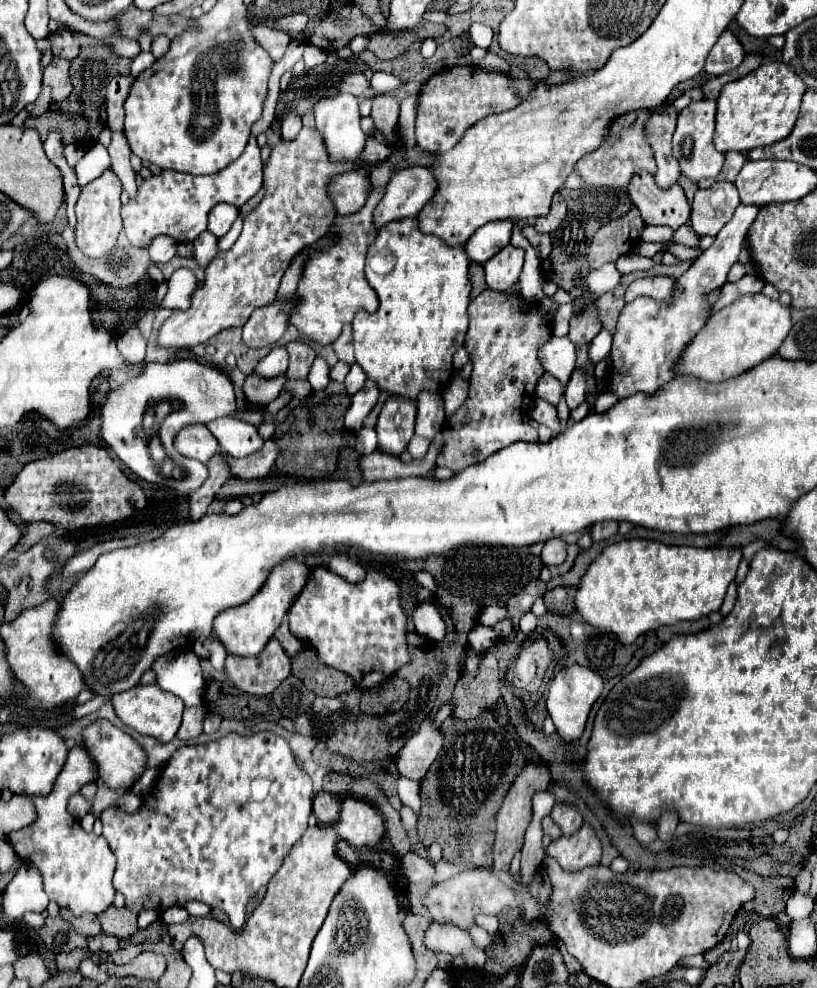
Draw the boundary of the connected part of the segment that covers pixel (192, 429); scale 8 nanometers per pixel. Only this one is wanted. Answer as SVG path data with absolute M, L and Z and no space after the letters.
M188 425L176 435L174 447L184 457L208 463L218 451L218 441L204 425Z

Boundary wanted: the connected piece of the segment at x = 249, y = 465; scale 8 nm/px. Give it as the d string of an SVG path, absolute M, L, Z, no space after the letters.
M266 441L264 447L254 455L248 455L244 459L228 457L226 463L234 479L262 479L268 475L270 467L274 465L276 455L278 455L278 445L274 441Z

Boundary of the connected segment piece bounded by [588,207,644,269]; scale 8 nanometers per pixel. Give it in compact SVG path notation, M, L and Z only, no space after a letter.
M632 207L624 217L602 225L592 237L592 245L588 253L590 267L598 269L604 263L616 261L622 253L632 251L640 243L642 229L644 229L644 221L636 207Z

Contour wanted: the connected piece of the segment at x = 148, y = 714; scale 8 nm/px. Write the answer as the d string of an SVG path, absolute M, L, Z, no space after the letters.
M136 685L124 693L114 695L112 705L124 725L136 729L142 735L156 737L158 741L174 739L182 721L182 711L184 711L184 703L176 695L162 691L158 685Z

